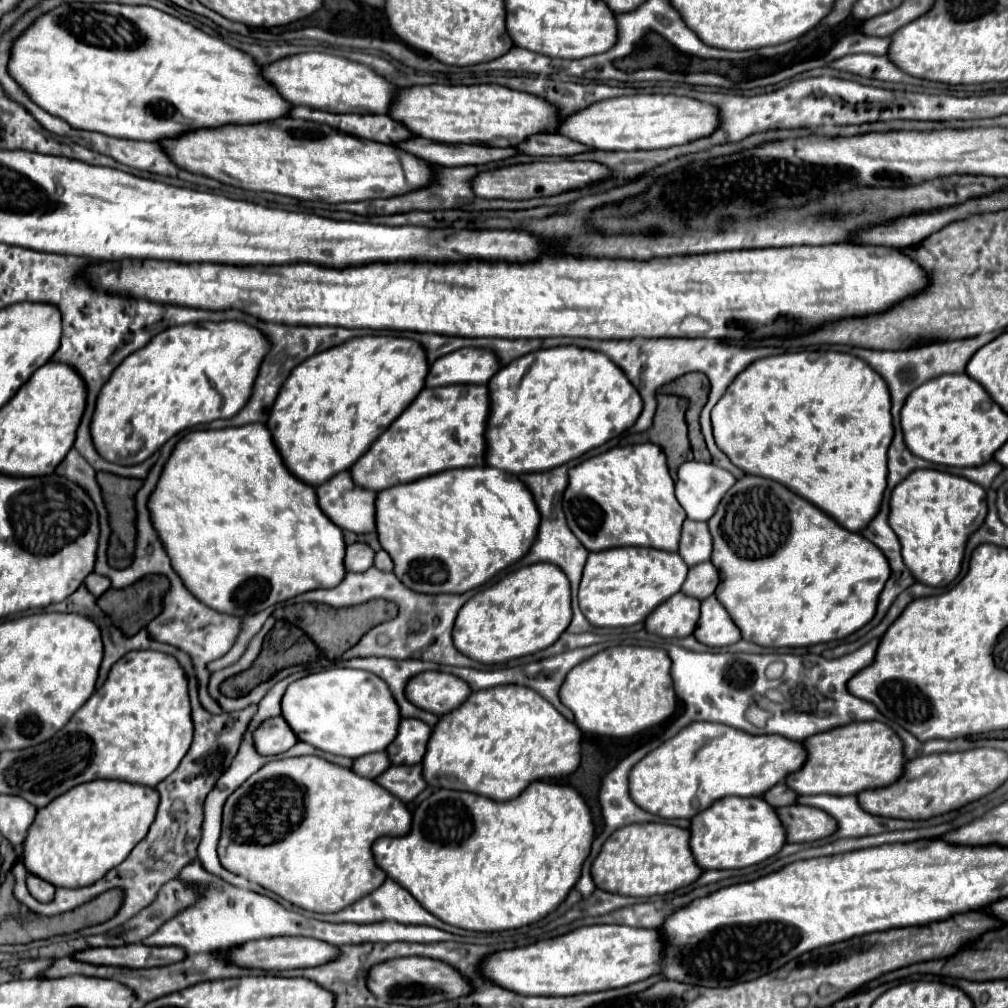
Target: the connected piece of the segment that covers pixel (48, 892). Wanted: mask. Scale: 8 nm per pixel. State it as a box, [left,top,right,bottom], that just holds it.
[26,873,56,901]

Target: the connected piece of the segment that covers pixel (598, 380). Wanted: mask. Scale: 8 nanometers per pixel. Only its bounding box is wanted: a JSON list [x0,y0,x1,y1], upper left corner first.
[486,347,642,475]

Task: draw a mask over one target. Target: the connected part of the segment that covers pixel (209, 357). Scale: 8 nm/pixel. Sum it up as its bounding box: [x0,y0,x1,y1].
[92,321,268,465]

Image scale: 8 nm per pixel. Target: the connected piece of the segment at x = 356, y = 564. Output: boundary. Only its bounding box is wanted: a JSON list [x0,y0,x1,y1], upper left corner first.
[346,543,376,573]

